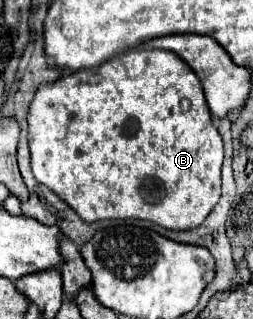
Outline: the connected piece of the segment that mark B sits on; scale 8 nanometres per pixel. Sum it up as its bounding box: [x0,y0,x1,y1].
[28,48,224,230]

